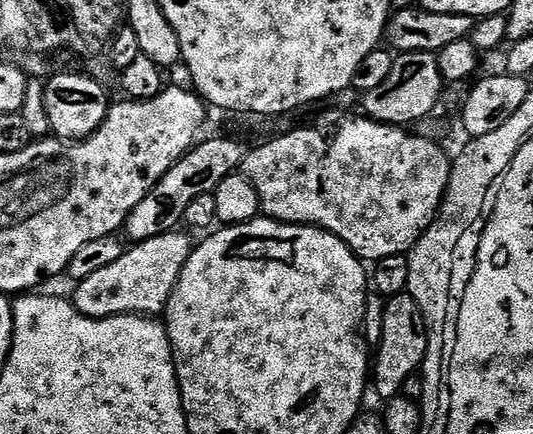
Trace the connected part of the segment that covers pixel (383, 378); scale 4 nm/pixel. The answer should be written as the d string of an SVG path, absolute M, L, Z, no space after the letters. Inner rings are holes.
M404 292L395 298L387 299L385 308L385 328L381 332L381 340L373 354L373 390L383 400L398 398L403 393L405 380L409 376L420 373L427 354L427 336L424 331L423 317L410 294Z

